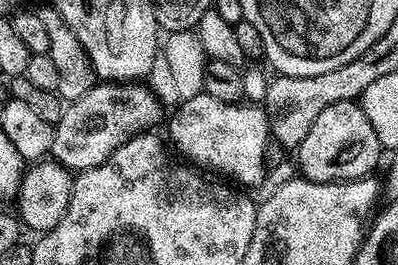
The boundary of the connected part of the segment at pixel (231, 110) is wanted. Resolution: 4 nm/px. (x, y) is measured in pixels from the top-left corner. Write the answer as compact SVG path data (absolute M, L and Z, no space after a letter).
M204 92L196 94L179 104L181 106L171 120L169 132L176 146L186 155L183 156L194 165L219 172L242 187L254 188L266 175L265 154L271 135L264 109L247 103L217 100Z

